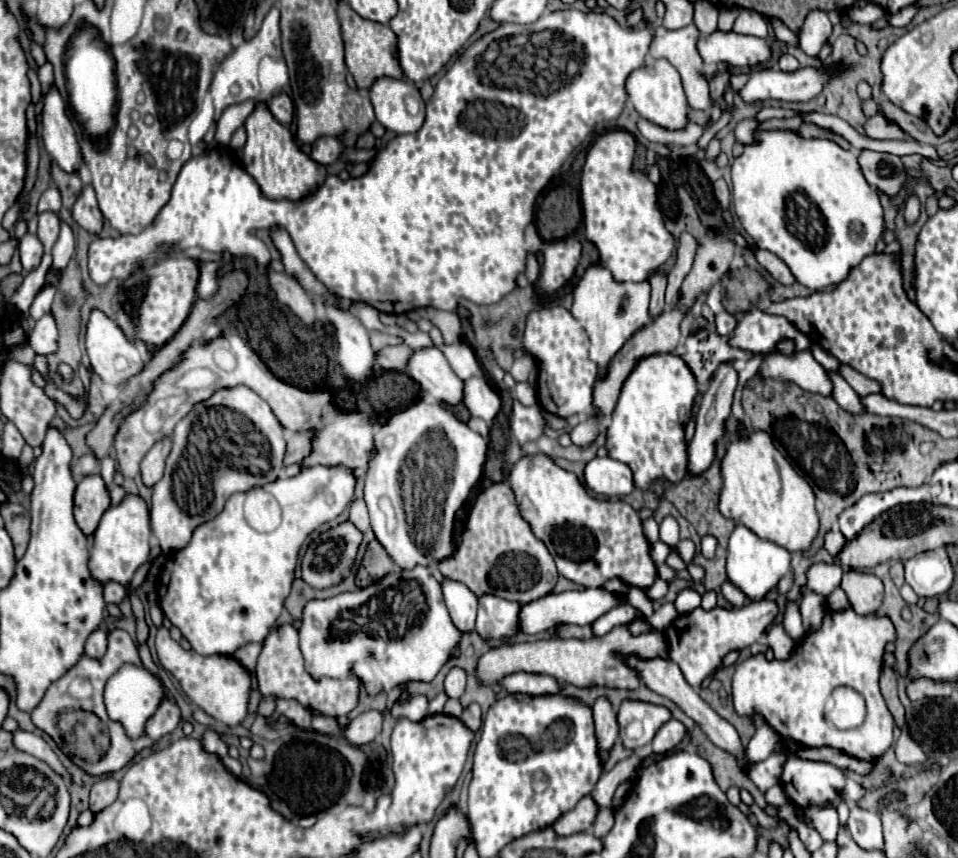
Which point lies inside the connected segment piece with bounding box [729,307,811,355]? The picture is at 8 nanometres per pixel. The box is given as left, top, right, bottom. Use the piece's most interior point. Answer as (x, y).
(756, 332)

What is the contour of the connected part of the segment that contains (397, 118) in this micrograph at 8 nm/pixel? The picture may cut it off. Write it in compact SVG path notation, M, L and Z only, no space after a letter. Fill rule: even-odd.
M379 77L369 89L369 97L375 109L377 121L395 133L413 133L421 127L425 119L425 103L421 99L421 93L415 83L405 79L393 79L393 77ZM409 95L415 95L419 111L411 115L405 107L405 99Z

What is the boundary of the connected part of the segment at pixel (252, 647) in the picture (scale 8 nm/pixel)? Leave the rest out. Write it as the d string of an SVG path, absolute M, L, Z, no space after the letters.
M249 643L249 645L245 645L245 647L239 647L239 649L233 653L233 657L235 657L249 673L253 673L253 667L255 667L255 663L257 663L259 651L261 651L261 643Z

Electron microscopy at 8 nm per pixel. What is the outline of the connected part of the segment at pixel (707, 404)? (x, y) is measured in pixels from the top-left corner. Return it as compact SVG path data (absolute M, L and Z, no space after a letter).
M721 363L719 369L715 371L705 395L701 397L701 409L697 413L695 437L689 441L689 471L691 473L699 475L701 471L705 471L715 457L715 443L725 435L727 421L731 417L731 403L733 403L733 393L737 387L737 377L739 377L739 373L733 369L731 363Z

